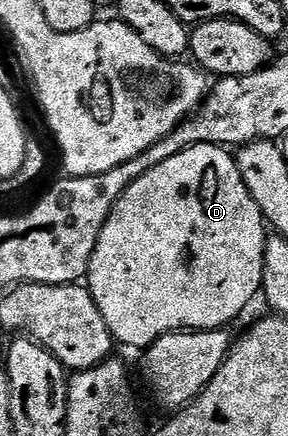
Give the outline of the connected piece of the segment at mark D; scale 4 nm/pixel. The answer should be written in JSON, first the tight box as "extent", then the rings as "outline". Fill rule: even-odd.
{"extent":[88,145,268,351],"outline":[[[197,145],[172,155],[172,159],[164,159],[160,167],[152,167],[124,191],[124,195],[110,212],[110,218],[104,223],[104,231],[100,231],[96,251],[90,260],[88,288],[94,296],[96,307],[100,307],[100,315],[104,315],[104,323],[108,323],[110,334],[119,346],[131,345],[132,348],[142,351],[153,341],[169,333],[220,329],[229,326],[229,321],[236,320],[249,307],[250,300],[259,296],[264,275],[264,247],[267,236],[268,226],[262,218],[260,207],[256,207],[256,199],[248,195],[248,187],[244,187],[244,179],[240,179],[235,154],[220,145]]]}

